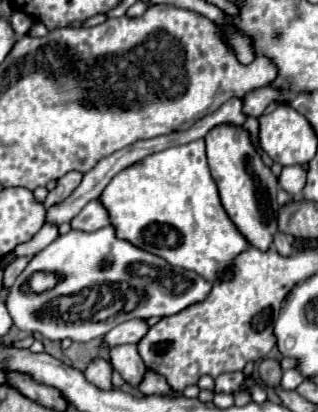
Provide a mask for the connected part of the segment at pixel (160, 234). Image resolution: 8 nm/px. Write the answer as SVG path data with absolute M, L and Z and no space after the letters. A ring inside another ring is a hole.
M195 139L187 145L177 145L159 153L153 153L143 161L123 169L111 179L111 183L101 193L99 201L107 207L111 223L117 229L117 237L127 239L139 249L145 249L149 253L155 253L171 261L171 265L191 269L209 283L231 281L231 277L235 277L235 271L233 271L235 257L251 247L221 205L217 185L209 173L203 139Z

